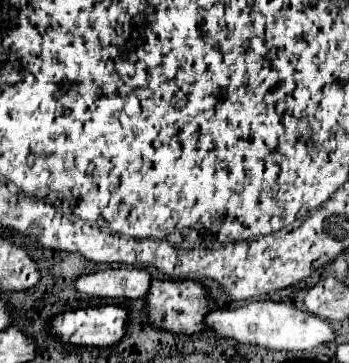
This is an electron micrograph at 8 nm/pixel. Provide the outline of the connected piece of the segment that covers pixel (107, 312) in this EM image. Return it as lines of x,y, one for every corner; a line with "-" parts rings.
123,305
87,307
57,315
51,321
53,333
59,333
63,343
113,347
125,337
129,309

